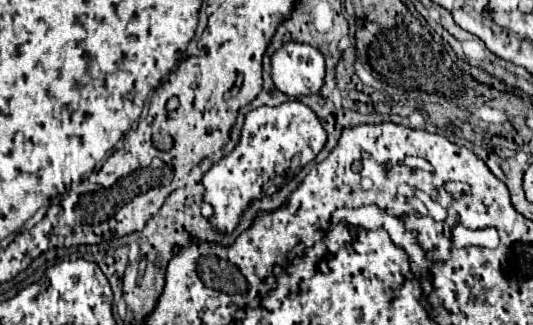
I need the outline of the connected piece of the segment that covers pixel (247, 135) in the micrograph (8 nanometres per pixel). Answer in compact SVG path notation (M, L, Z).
M287 101L275 107L257 107L245 115L241 137L235 149L219 159L205 175L205 203L213 205L213 217L209 219L217 231L231 233L249 201L259 199L265 193L277 191L285 183L287 173L297 173L303 165L313 161L323 149L327 133L321 127L317 115L301 101Z

